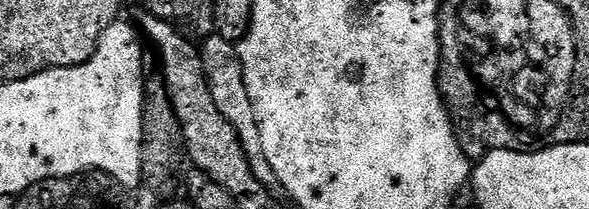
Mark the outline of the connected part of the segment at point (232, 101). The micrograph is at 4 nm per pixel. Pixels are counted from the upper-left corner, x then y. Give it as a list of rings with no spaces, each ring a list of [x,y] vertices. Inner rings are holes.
[[[214,34],[204,37],[200,41],[199,47],[207,86],[211,90],[211,98],[215,98],[215,106],[219,106],[219,114],[223,114],[223,118],[227,122],[231,122],[231,126],[235,126],[237,137],[249,159],[249,165],[255,178],[259,178],[259,182],[263,182],[263,186],[267,186],[271,190],[280,189],[279,178],[275,174],[271,162],[267,162],[267,158],[263,154],[263,138],[259,134],[259,126],[255,122],[255,106],[247,94],[243,62],[241,55],[237,53],[237,44]]]

